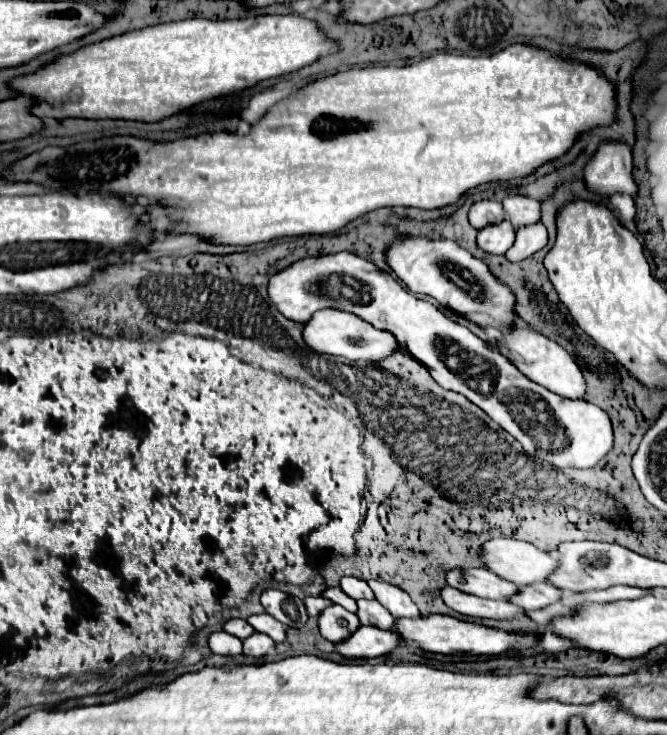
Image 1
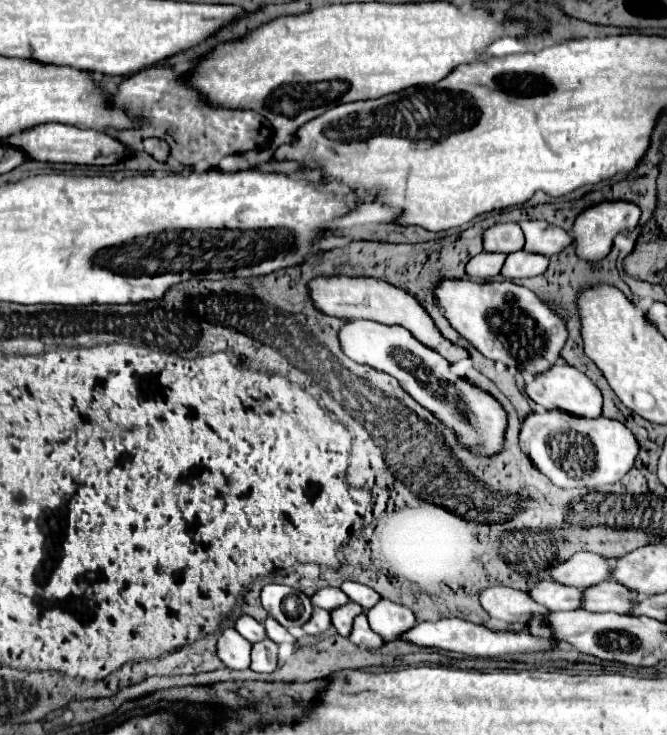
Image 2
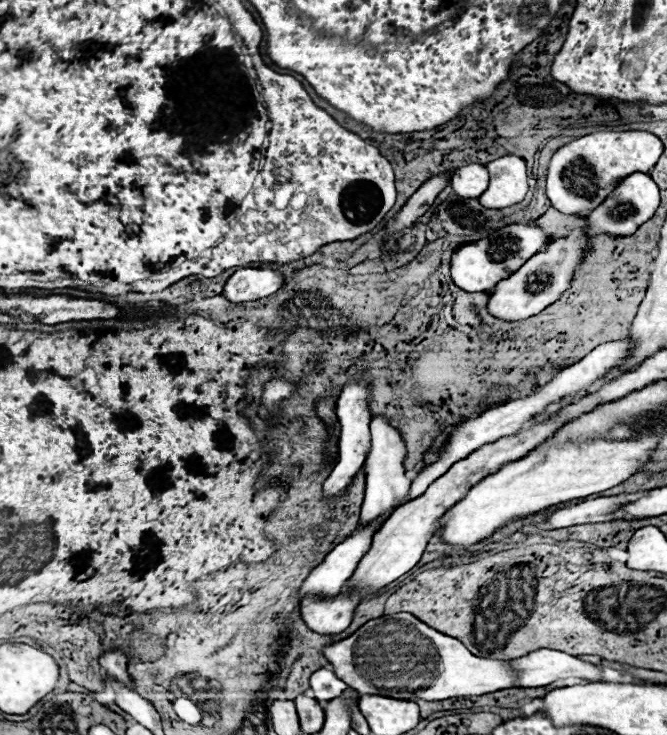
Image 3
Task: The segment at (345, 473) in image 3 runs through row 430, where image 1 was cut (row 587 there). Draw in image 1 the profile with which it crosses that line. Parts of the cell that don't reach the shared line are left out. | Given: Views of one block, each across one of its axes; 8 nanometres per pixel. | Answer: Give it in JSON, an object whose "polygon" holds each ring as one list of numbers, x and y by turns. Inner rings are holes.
{"polygon":[[342,578,342,580,340,580,340,588,342,588,350,598,354,598,354,600,372,598,372,596,374,596,372,590,370,590,370,586,368,586,364,580,360,580,360,578]]}

